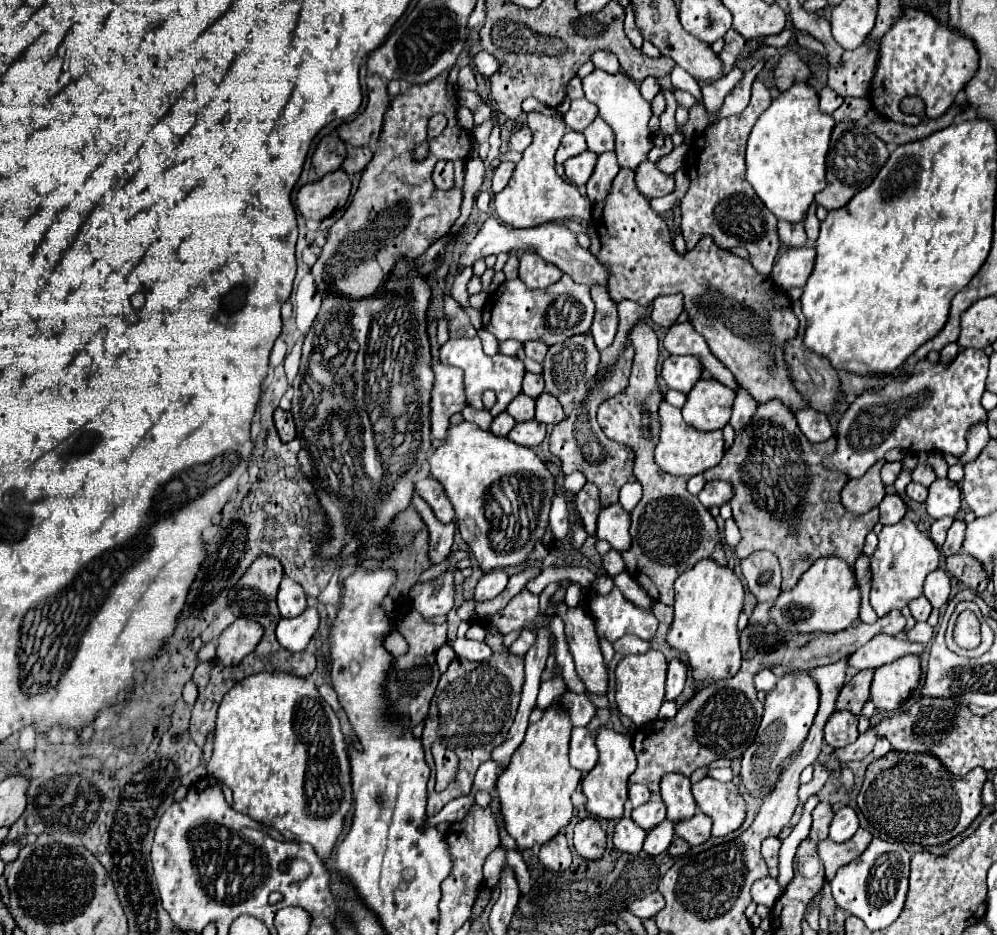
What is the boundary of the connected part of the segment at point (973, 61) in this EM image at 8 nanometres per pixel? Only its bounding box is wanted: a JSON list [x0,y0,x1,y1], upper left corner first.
[869,8,977,124]

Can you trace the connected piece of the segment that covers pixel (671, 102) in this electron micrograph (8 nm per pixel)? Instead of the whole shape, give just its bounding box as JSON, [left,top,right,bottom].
[659,90,677,136]

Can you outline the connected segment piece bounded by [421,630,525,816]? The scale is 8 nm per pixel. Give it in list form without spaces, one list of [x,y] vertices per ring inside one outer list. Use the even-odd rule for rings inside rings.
[[[487,630],[487,644],[493,648],[493,656],[489,662],[469,662],[467,658],[455,658],[457,666],[449,666],[437,684],[435,696],[431,700],[429,718],[425,720],[423,730],[423,750],[425,760],[433,768],[431,744],[441,742],[453,752],[457,752],[461,764],[455,782],[451,782],[443,792],[435,790],[435,772],[431,772],[429,780],[429,800],[427,800],[427,814],[437,814],[449,800],[463,796],[471,790],[475,768],[491,758],[491,748],[503,744],[517,706],[521,698],[523,686],[523,660],[509,656],[501,646],[501,634],[497,630]]]

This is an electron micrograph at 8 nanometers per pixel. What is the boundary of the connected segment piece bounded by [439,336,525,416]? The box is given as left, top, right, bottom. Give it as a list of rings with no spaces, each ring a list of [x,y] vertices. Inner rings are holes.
[[[459,338],[459,340],[447,340],[441,350],[439,350],[441,362],[447,366],[457,366],[464,372],[464,386],[466,403],[477,410],[485,410],[481,404],[481,394],[485,390],[493,390],[497,394],[497,404],[489,410],[491,416],[497,416],[507,408],[507,404],[521,392],[521,380],[525,374],[525,366],[517,356],[507,356],[507,354],[495,354],[487,356],[483,352],[481,338]]]

